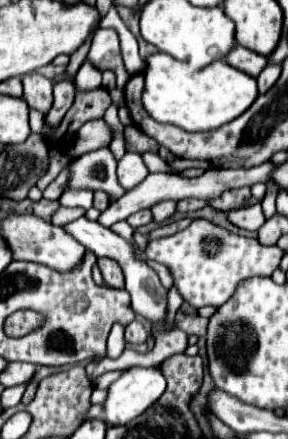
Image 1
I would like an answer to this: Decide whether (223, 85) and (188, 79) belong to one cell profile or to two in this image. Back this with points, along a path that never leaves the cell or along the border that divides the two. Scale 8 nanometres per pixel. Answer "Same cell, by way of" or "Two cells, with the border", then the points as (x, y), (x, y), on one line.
Same cell, by way of (214, 94)

